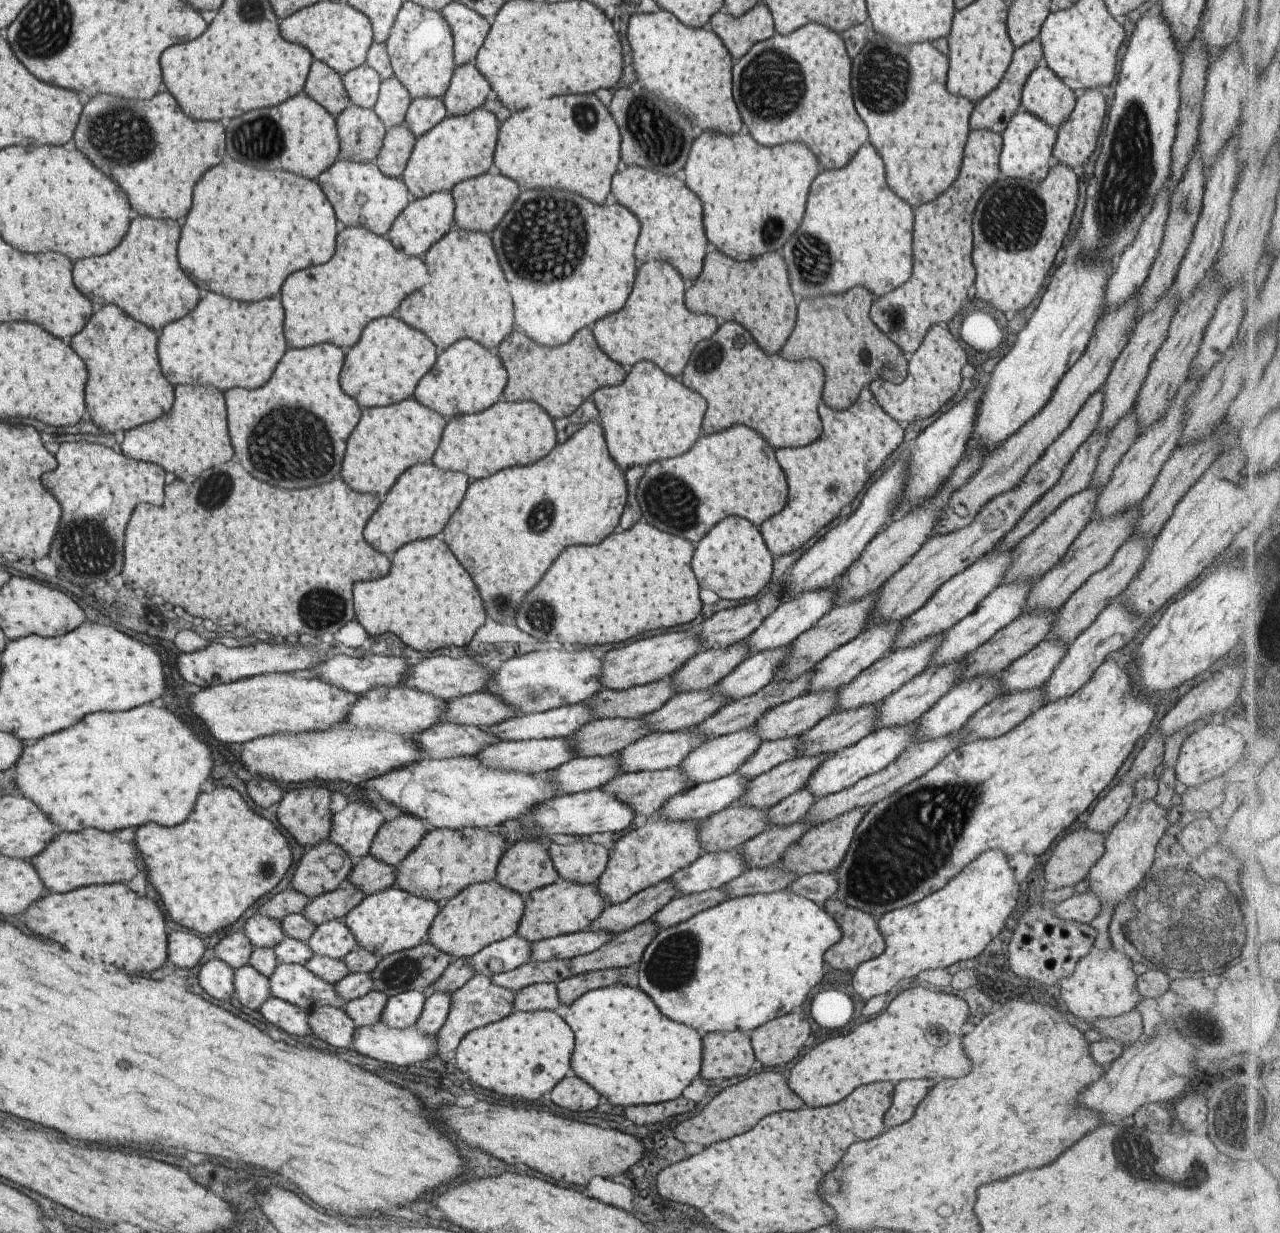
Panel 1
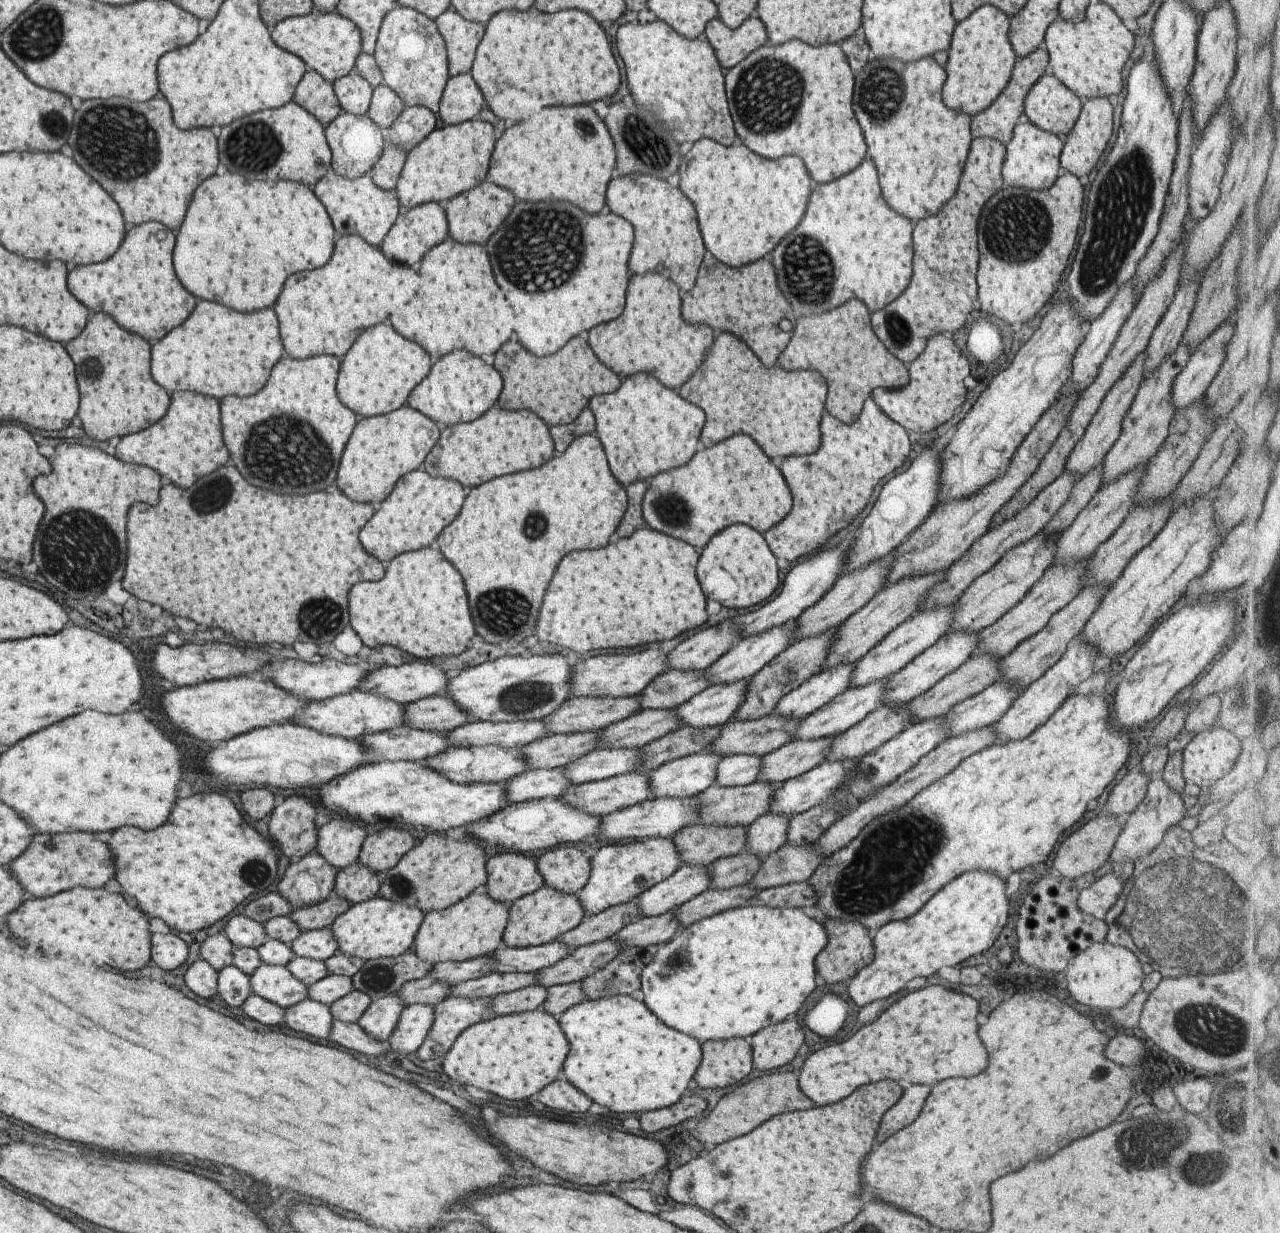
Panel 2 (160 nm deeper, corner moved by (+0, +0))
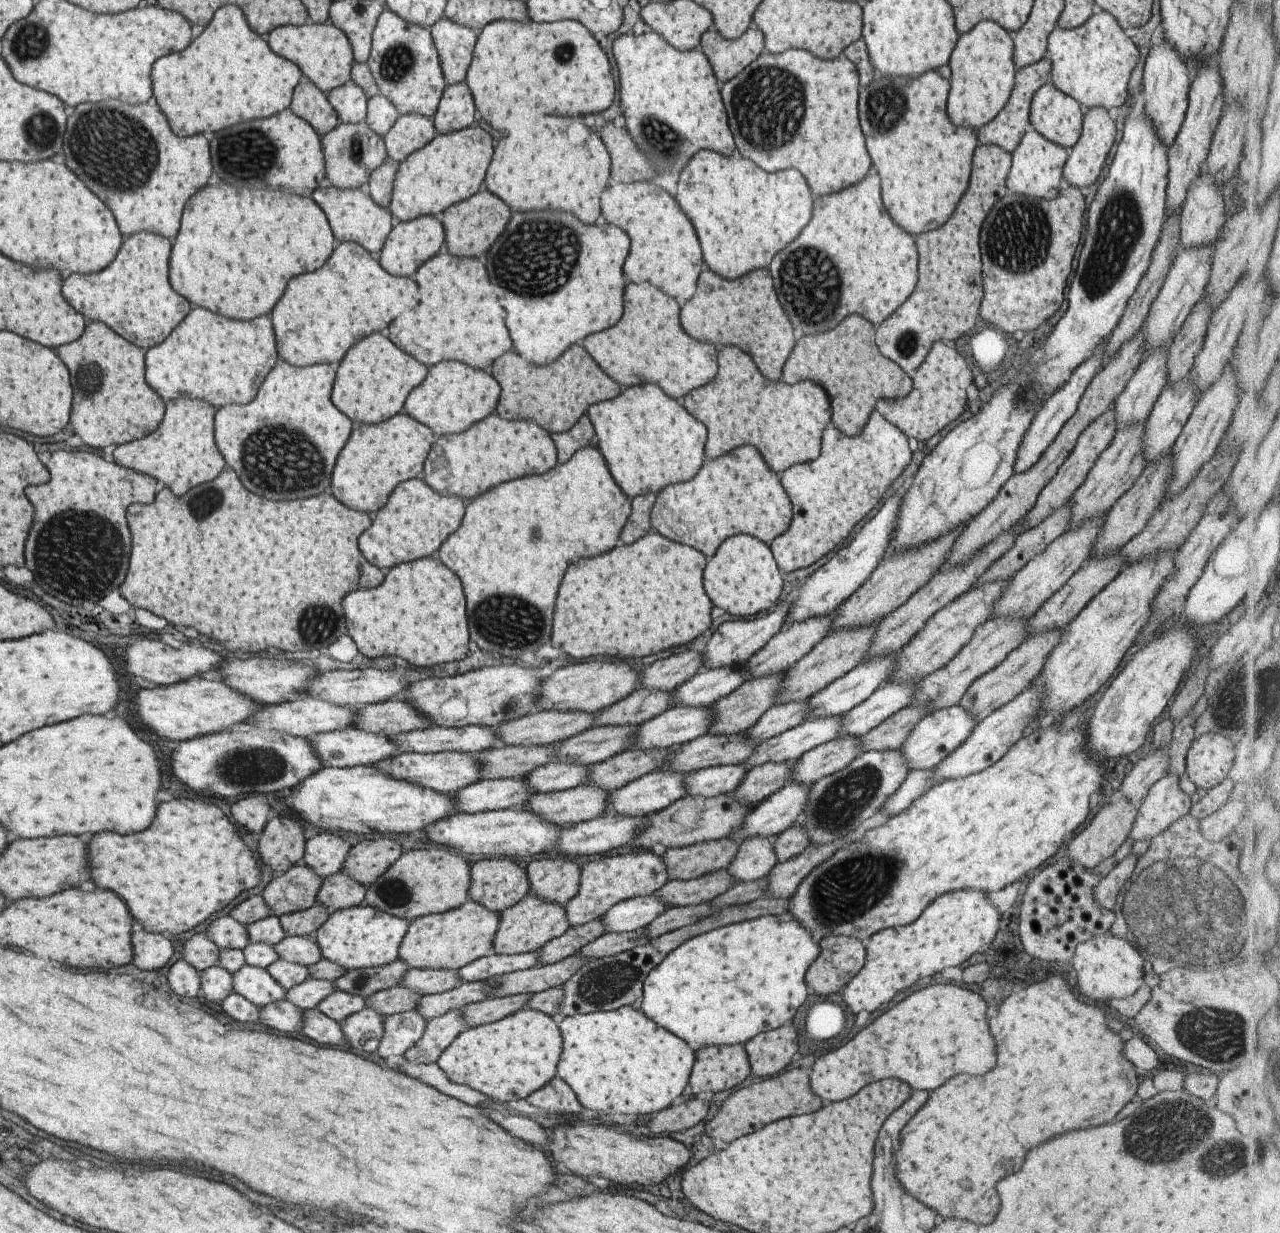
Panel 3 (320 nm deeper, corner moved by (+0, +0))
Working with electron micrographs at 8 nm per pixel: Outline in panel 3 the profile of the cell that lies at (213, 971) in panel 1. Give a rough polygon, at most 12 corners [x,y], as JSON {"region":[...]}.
{"region":[[183,959],[169,966],[167,986],[183,998],[199,995],[201,975]]}

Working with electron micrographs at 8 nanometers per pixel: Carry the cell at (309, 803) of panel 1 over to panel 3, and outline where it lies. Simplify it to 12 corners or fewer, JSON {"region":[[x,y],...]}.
{"region":[[272,816],[257,840],[273,876],[301,862],[299,818]]}

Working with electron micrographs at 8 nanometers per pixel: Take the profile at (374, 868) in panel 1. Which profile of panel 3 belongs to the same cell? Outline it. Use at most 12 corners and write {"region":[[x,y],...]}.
{"region":[[339,871],[322,878],[317,903],[333,912],[363,904],[366,887]]}

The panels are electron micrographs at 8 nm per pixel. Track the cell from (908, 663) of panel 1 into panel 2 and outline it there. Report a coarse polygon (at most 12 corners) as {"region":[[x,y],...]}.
{"region":[[887,679],[847,688],[799,720],[793,741],[834,737],[877,709]]}

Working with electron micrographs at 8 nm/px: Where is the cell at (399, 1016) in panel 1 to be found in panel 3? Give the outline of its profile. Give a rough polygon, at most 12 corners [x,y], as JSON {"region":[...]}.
{"region":[[363,1007],[340,1020],[344,1042],[375,1052],[383,1017]]}

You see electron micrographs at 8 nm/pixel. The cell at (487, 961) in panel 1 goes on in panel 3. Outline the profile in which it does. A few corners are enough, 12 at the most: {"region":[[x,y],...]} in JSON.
{"region":[[409,967],[399,985],[420,996],[451,990],[453,969]]}

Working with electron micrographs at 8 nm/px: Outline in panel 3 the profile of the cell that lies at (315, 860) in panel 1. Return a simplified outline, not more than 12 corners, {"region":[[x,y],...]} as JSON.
{"region":[[300,864],[260,895],[271,916],[315,904],[322,878]]}

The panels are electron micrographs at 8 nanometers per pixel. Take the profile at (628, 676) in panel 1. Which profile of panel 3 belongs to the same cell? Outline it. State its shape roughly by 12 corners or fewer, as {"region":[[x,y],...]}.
{"region":[[579,662],[540,680],[539,711],[602,708],[640,688],[623,662]]}

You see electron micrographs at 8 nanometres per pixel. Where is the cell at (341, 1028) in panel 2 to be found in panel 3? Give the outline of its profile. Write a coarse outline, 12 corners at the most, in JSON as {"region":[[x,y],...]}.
{"region":[[316,1008],[302,1012],[300,1034],[325,1046],[344,1043],[340,1024]]}

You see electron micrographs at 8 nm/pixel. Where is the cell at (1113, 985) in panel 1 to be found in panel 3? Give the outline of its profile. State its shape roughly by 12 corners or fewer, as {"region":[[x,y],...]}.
{"region":[[1127,939],[1079,943],[1067,967],[1081,994],[1133,995],[1147,977]]}

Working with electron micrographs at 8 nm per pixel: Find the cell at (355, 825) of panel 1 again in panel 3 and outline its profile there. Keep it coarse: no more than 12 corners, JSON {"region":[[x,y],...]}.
{"region":[[335,833],[304,842],[301,864],[319,877],[342,870],[350,845]]}

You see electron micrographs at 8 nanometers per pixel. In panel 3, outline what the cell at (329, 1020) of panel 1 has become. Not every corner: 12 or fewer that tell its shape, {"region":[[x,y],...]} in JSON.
{"region":[[285,999],[258,1007],[258,1021],[300,1034],[302,1012]]}

